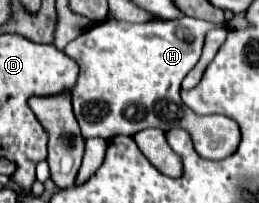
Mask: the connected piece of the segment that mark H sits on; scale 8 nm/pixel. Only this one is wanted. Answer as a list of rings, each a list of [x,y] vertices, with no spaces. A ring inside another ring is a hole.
[[[189,16],[179,20],[157,18],[145,24],[107,20],[87,28],[67,44],[67,56],[81,64],[79,80],[71,92],[73,112],[81,126],[83,138],[91,138],[85,142],[85,156],[75,186],[85,184],[101,166],[107,150],[105,140],[119,134],[133,136],[135,132],[153,126],[163,132],[179,126],[187,128],[191,132],[195,150],[211,160],[221,160],[235,152],[241,140],[237,122],[225,116],[197,116],[181,102],[179,96],[181,80],[201,56],[205,34],[215,28],[227,26]]]

